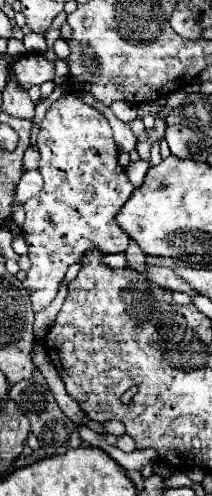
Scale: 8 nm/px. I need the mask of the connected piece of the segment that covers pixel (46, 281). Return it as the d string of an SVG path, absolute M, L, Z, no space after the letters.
M67 94L51 104L39 126L37 150L41 154L39 172L45 178L45 184L35 198L25 202L25 222L21 224L21 234L27 242L27 256L31 260L31 266L23 280L23 288L29 292L33 312L41 312L51 304L61 280L65 278L67 268L81 262L81 258L89 250L97 250L101 254L125 252L129 238L119 230L119 226L115 226L115 214L119 212L119 208L123 208L123 204L131 198L131 192L135 190L119 164L119 150L107 118L75 94Z

